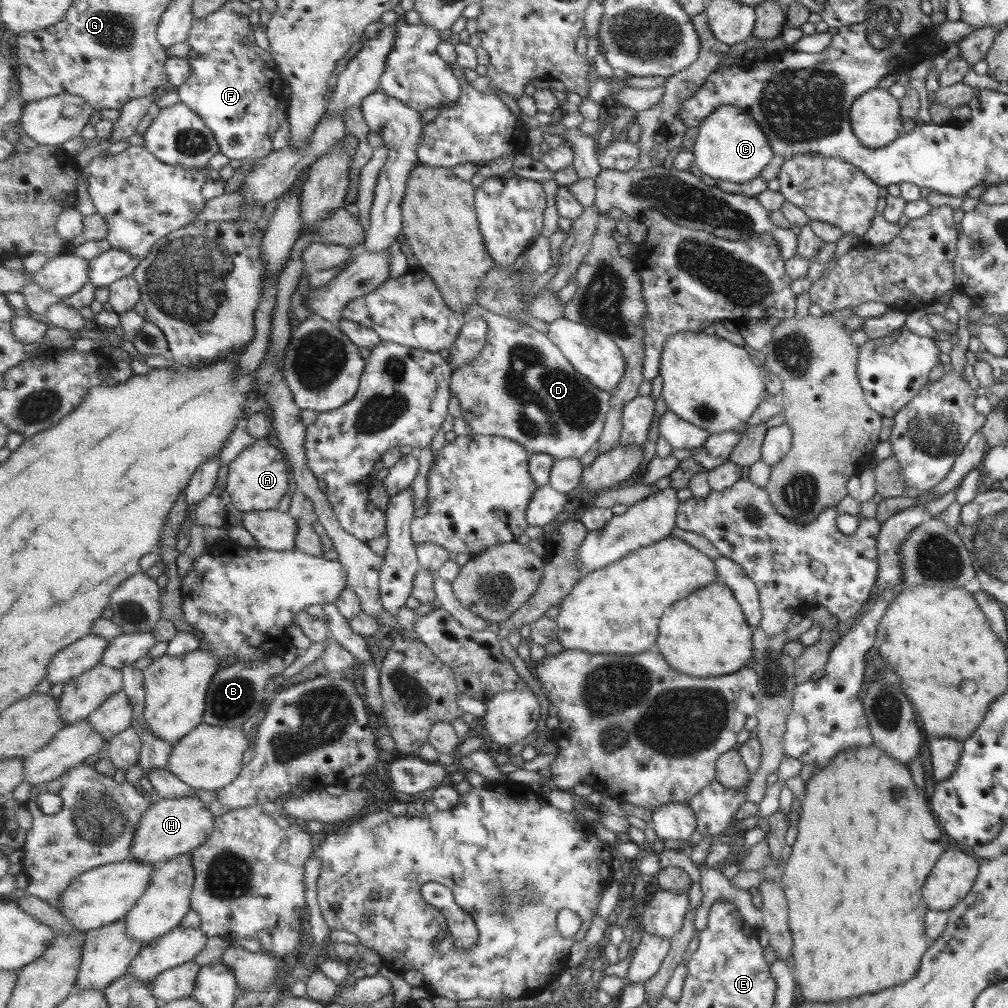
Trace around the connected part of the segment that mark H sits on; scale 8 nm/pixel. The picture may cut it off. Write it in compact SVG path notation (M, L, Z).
M194 792L190 798L162 799L154 802L146 815L142 817L142 823L138 827L136 839L134 839L134 858L140 864L154 864L163 861L174 860L177 856L191 853L198 847L206 844L210 835L216 829L217 817L206 808L204 803Z

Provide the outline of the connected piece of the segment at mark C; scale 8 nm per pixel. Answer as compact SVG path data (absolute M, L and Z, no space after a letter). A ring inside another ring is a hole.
M733 105L718 107L712 115L706 116L698 125L695 166L714 180L744 183L756 179L768 165L774 152L758 124L748 112L734 108Z

